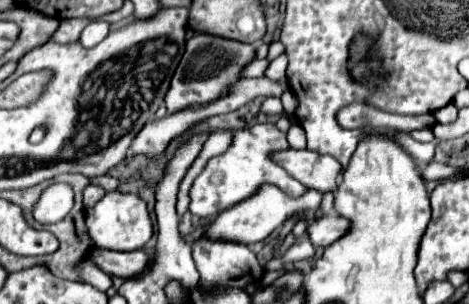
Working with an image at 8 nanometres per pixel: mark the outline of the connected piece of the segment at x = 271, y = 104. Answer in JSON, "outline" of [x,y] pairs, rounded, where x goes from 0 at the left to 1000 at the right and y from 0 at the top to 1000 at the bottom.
{"outline":[[[571,319],[563,339],[559,339],[559,372],[593,372],[593,378],[601,378],[614,385],[618,391],[618,378],[614,378],[603,355],[601,332],[593,326],[593,319]]]}

